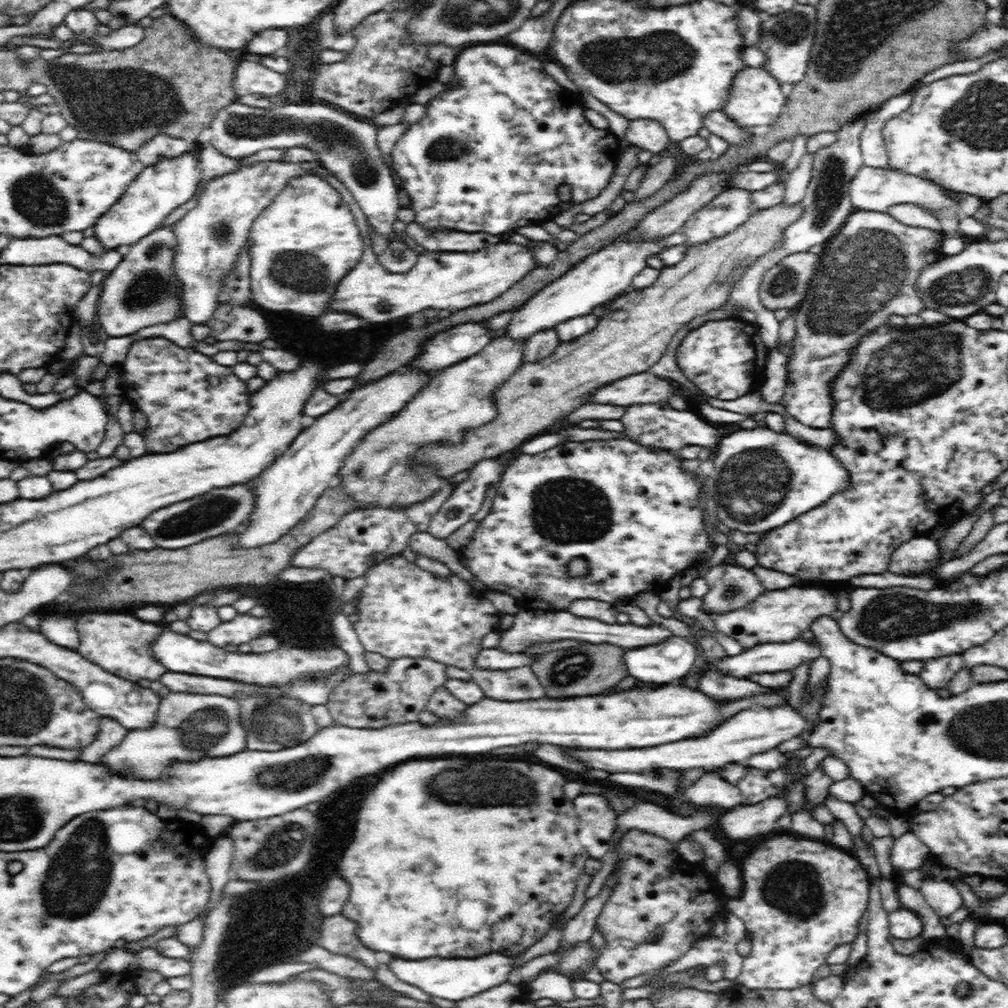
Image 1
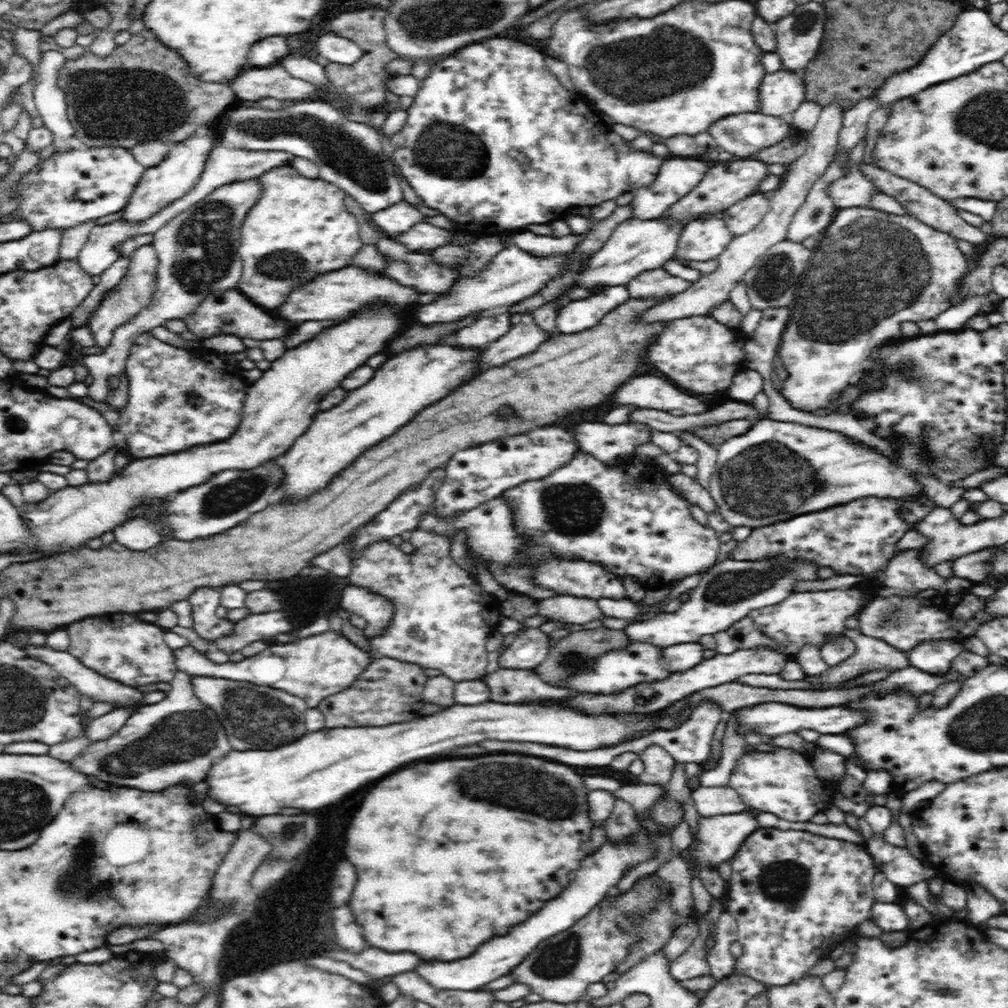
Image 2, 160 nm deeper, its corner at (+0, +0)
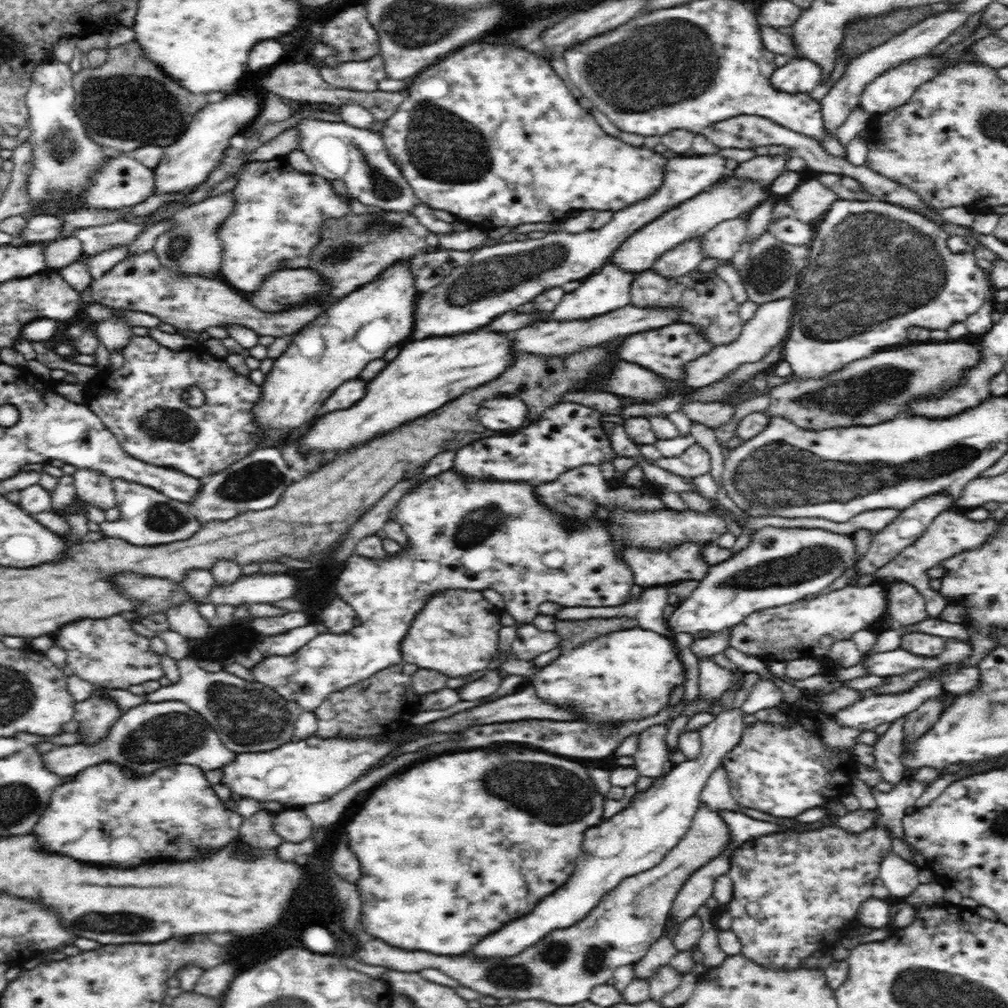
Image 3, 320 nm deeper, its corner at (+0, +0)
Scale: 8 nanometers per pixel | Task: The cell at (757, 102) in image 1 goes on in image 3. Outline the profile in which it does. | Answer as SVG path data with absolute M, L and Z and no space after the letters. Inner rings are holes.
M794 57L782 67L778 67L771 76L772 86L790 94L812 92L819 84L822 68L807 58Z

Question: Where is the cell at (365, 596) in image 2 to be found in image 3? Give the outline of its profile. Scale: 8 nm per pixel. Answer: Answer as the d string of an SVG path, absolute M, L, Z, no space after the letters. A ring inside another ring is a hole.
M452 468L442 471L438 476L428 478L406 493L392 513L393 519L400 524L407 536L407 544L396 554L386 558L361 557L355 552L346 558L346 564L336 580L338 594L354 608L361 624L347 634L320 634L304 648L292 656L272 656L263 658L252 670L256 680L264 686L272 687L281 698L300 705L303 711L312 713L328 696L352 686L376 672L390 666L403 666L401 646L408 634L415 614L424 606L428 598L443 593L446 589L480 591L495 590L503 596L504 610L522 624L533 622L538 616L538 606L542 602L553 602L566 606L612 607L619 606L628 597L634 586L633 572L625 564L624 550L638 549L668 550L684 542L707 542L715 540L728 532L728 523L715 509L706 512L671 510L664 508L644 513L644 510L614 508L608 520L592 520L584 526L571 530L571 518L552 518L548 508L542 506L534 494L534 486L528 482L504 482L504 486L460 486L452 478Z

